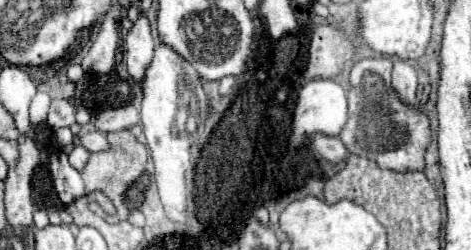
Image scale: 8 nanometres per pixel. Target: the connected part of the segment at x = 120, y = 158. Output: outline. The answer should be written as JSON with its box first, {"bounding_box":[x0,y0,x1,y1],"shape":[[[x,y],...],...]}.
{"bounding_box":[81,131,149,215],"shape":[[[119,131],[119,133],[109,133],[109,143],[111,149],[103,151],[103,153],[93,153],[89,157],[89,163],[85,165],[85,169],[81,171],[81,177],[85,181],[85,191],[103,191],[111,197],[111,201],[123,211],[123,215],[129,215],[129,209],[125,207],[125,191],[141,177],[141,173],[145,171],[145,163],[149,159],[147,147],[143,143],[139,143],[131,131]]]}

